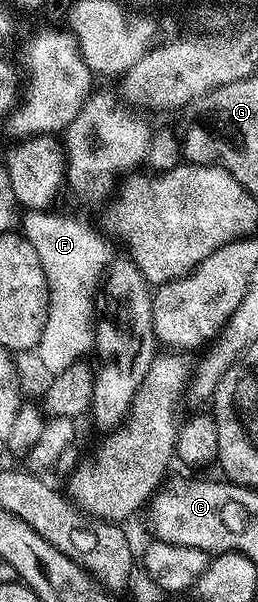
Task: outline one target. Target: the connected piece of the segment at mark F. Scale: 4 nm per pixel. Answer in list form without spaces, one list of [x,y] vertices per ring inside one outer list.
[[[52,209],[25,210],[22,215],[22,234],[30,245],[34,245],[38,261],[42,261],[42,273],[46,273],[48,316],[46,329],[42,329],[38,354],[41,365],[52,377],[81,362],[84,354],[93,350],[98,296],[102,291],[102,280],[114,258],[113,244],[107,234],[99,235],[90,224],[70,215],[55,215],[54,212]]]

